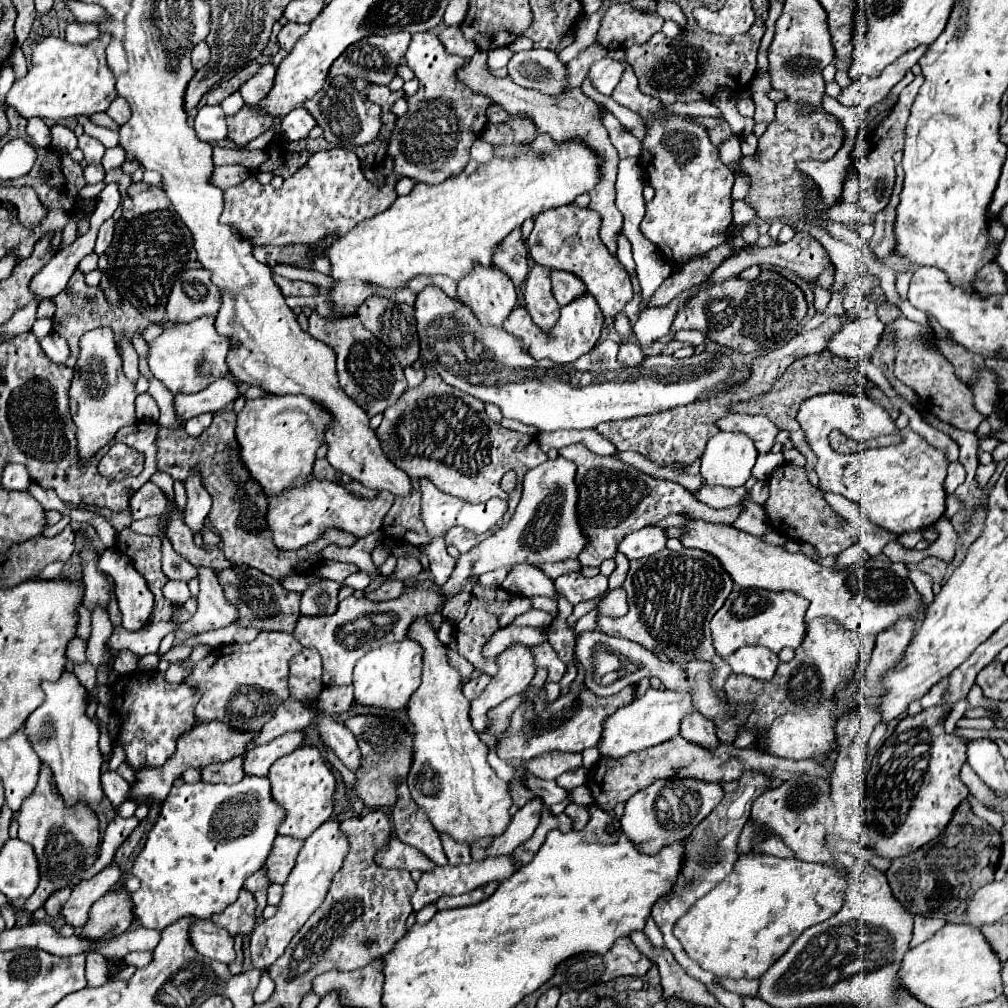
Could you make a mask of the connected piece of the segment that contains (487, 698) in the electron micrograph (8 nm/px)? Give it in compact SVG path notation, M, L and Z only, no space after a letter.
M511 643L503 653L497 655L495 661L499 667L497 675L491 677L491 683L485 687L485 691L471 701L469 715L473 719L473 729L477 733L489 727L489 709L497 707L511 695L523 693L535 677L535 659L531 647L525 643Z

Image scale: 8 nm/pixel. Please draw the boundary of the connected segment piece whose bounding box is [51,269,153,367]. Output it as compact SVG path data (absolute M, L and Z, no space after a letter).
M75 269L75 273L69 279L65 291L59 293L57 297L51 297L51 301L57 307L57 311L53 315L53 331L59 333L63 339L67 339L67 343L71 347L71 357L67 361L67 367L73 367L79 359L79 339L81 339L81 335L85 331L93 329L95 325L109 325L115 333L115 343L119 343L123 337L133 339L133 335L143 335L143 331L149 325L153 325L153 321L147 321L147 317L143 317L127 299L121 299L117 305L109 303L103 287L89 287L85 283L85 273L81 269Z

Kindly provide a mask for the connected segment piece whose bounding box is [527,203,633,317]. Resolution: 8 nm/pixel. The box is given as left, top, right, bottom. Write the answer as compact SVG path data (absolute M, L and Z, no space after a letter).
M571 203L541 213L535 219L535 227L527 239L527 247L535 263L545 265L549 269L563 269L575 273L585 283L587 291L597 299L603 317L613 317L633 297L633 291L627 271L601 241L599 227L601 217L595 211L581 209L575 203Z

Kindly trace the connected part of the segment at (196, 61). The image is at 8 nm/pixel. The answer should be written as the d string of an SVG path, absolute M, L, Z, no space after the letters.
M201 41L201 43L197 43L195 49L191 51L191 63L193 63L195 69L199 69L199 67L203 67L207 61L209 61L209 49L207 49L207 43Z

